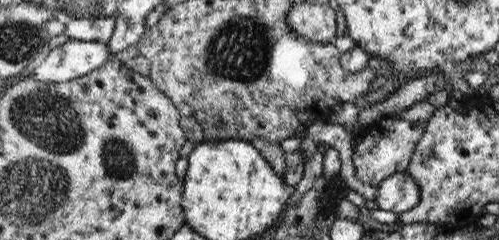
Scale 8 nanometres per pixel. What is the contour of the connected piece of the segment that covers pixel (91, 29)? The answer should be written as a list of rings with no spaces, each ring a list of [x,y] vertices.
[[[83,17],[66,20],[67,34],[73,41],[111,42],[117,28],[116,17]]]

